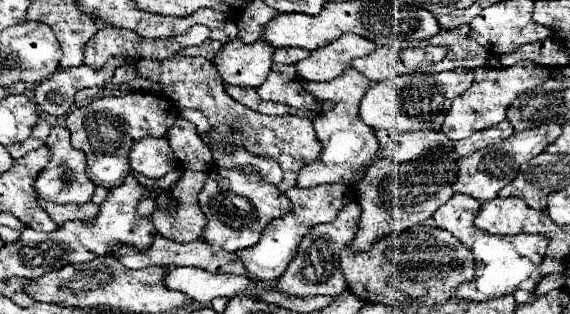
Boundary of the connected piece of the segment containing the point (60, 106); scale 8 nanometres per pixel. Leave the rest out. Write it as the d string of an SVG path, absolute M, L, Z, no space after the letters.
M110 59L108 67L104 67L102 71L90 71L90 67L86 65L72 67L66 71L56 71L54 75L38 83L38 87L34 89L34 101L44 115L52 117L68 115L72 111L76 91L94 85L98 87L104 85L108 79L112 79L114 69L122 65L126 63L122 63L120 59Z

